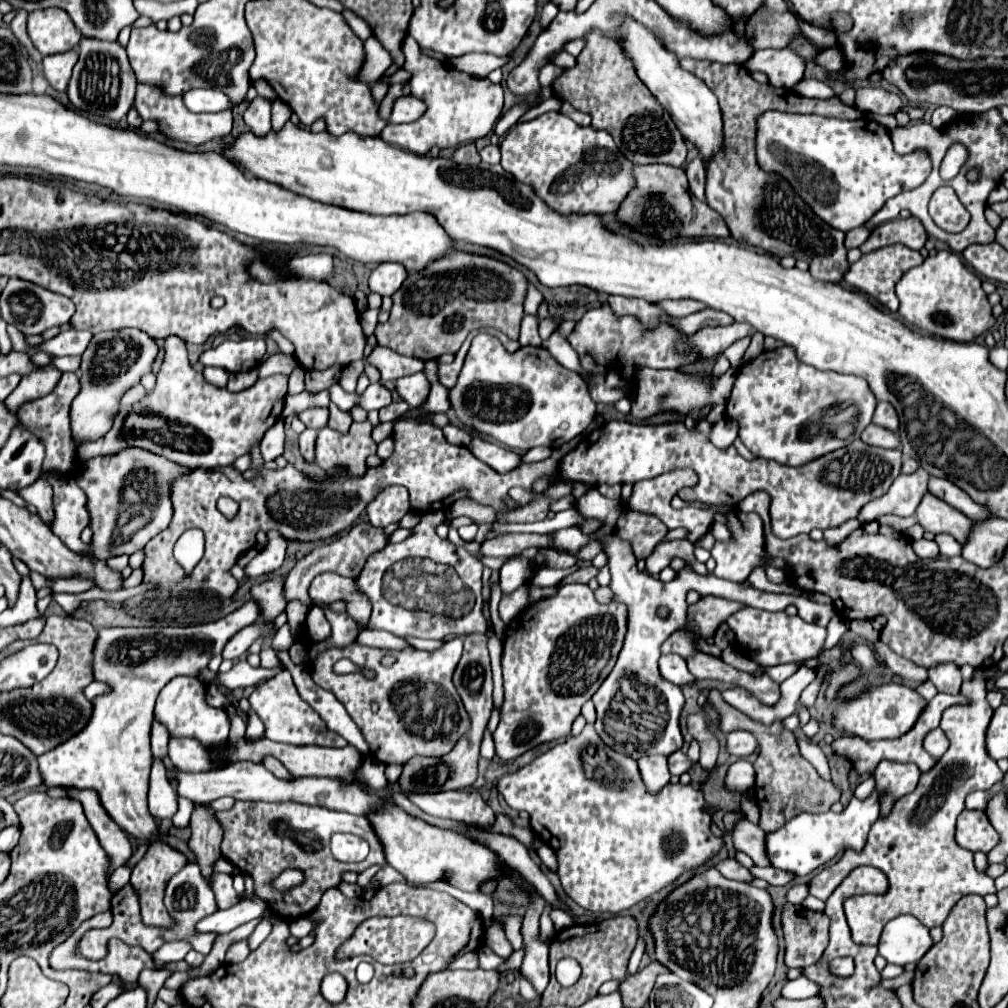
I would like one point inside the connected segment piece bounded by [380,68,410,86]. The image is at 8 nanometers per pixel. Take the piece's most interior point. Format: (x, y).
(400, 76)

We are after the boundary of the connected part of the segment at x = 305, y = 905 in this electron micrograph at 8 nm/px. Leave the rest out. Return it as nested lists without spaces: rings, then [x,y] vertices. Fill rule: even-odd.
[[[236,802],[232,810],[218,812],[218,820],[224,828],[222,840],[222,856],[228,858],[240,872],[254,878],[256,894],[264,898],[274,912],[278,912],[284,920],[296,920],[314,910],[318,906],[318,898],[326,888],[340,884],[340,874],[344,870],[362,872],[374,864],[386,866],[386,856],[382,850],[382,842],[370,820],[366,816],[352,816],[346,812],[334,812],[318,806],[306,806],[296,802],[284,804],[268,804],[268,802]],[[334,832],[350,832],[364,838],[370,844],[370,854],[366,860],[358,864],[344,864],[332,858],[330,854],[330,836]],[[284,868],[300,868],[306,876],[302,886],[292,888],[284,896],[270,890],[268,882],[280,874]]]

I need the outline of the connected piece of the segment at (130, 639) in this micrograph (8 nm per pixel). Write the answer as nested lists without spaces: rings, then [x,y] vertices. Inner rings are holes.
[[[250,600],[226,618],[198,626],[166,630],[100,628],[90,664],[94,670],[94,680],[104,682],[110,686],[110,690],[92,700],[92,716],[88,724],[74,734],[74,738],[68,738],[54,750],[38,756],[38,770],[46,786],[94,788],[100,794],[102,806],[124,832],[148,840],[148,850],[134,866],[130,878],[130,884],[138,894],[140,914],[146,926],[174,926],[174,918],[170,918],[166,906],[162,904],[164,888],[168,880],[188,864],[186,854],[160,838],[158,826],[148,812],[146,794],[152,768],[150,732],[156,696],[172,678],[198,676],[200,670],[208,668],[210,660],[216,654],[222,654],[226,642],[238,630],[250,626],[258,614],[260,610],[256,602]]]

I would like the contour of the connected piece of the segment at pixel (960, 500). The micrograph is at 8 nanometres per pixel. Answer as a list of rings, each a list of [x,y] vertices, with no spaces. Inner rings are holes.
[[[932,476],[930,482],[928,482],[928,490],[930,490],[930,494],[934,494],[940,500],[948,502],[950,506],[954,506],[956,510],[960,510],[968,518],[978,520],[978,518],[988,518],[988,516],[992,518],[994,516],[994,514],[990,514],[990,510],[986,510],[986,506],[978,506],[978,502],[974,502],[962,488],[954,486],[946,478],[934,478]]]

